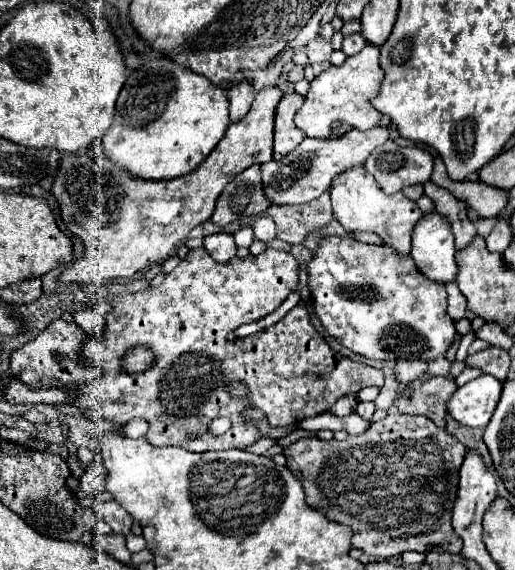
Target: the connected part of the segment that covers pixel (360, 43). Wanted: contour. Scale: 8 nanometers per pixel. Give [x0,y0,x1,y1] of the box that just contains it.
[342,33,366,57]

